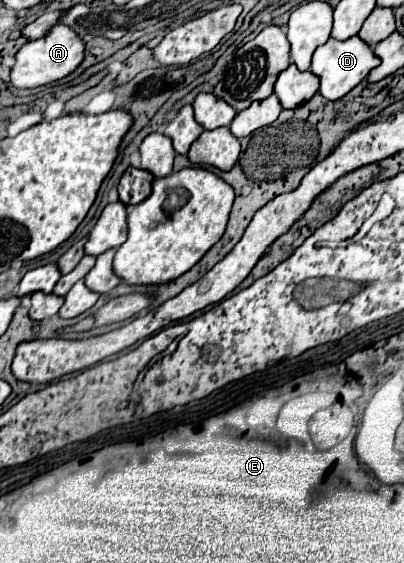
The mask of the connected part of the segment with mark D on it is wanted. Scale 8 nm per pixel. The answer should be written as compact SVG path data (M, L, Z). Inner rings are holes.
M352 36L348 40L330 38L328 42L316 48L310 70L320 76L320 94L328 100L338 100L344 94L348 94L356 84L360 84L370 74L370 70L378 66L378 62L380 58L374 54L374 48L360 36Z

